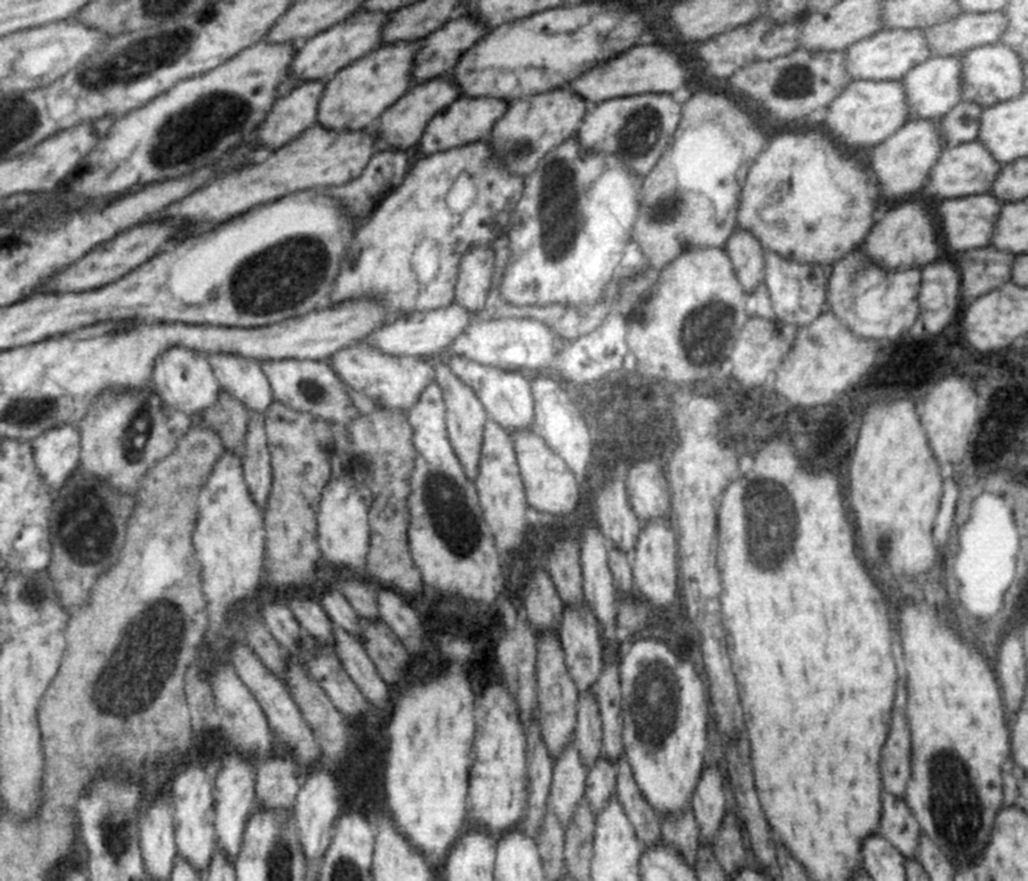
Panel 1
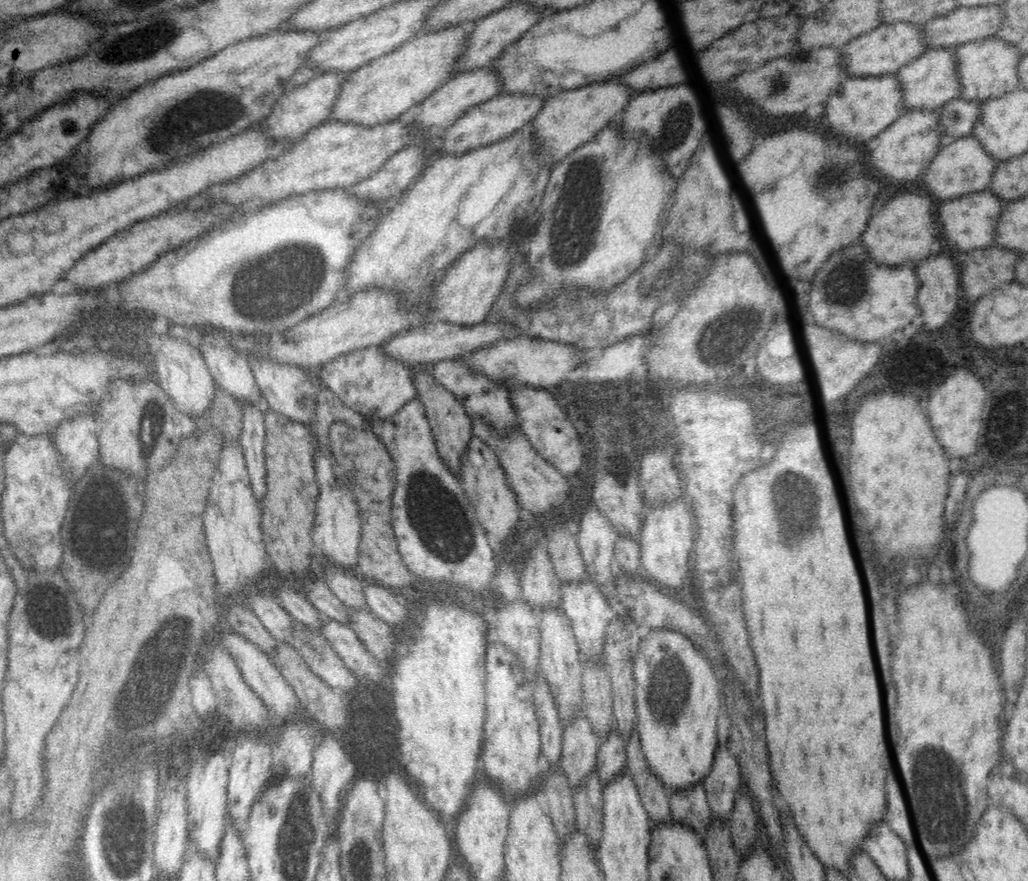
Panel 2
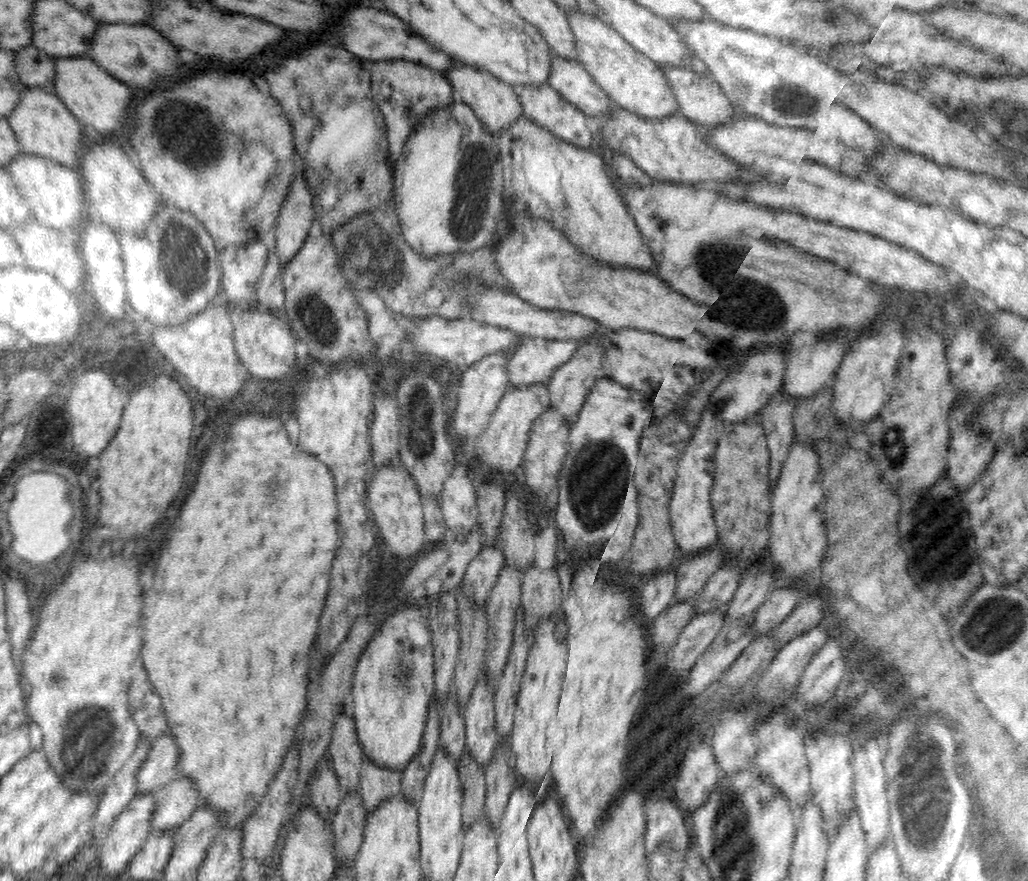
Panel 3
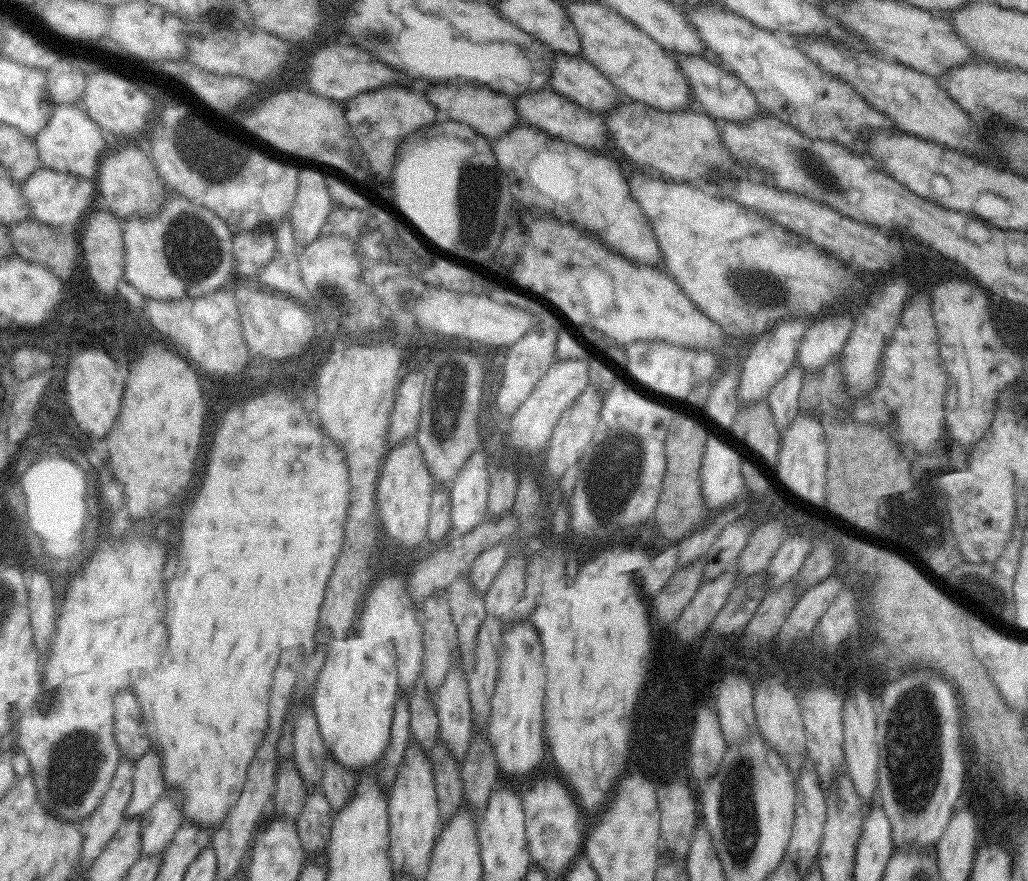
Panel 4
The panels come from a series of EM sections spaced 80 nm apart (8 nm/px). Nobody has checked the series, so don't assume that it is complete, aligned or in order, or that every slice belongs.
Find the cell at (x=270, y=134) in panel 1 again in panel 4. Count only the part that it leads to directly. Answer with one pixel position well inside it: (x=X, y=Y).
(x=703, y=78)

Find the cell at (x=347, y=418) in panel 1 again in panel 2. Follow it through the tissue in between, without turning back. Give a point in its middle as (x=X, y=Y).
(x=288, y=391)

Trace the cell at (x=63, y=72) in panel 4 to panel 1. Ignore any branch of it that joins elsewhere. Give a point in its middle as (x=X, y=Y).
(x=962, y=125)

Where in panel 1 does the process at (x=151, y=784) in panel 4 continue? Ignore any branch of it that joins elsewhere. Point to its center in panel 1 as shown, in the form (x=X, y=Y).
(x=899, y=826)

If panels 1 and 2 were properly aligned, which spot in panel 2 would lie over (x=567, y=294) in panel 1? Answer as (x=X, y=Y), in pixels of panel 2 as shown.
(x=571, y=312)

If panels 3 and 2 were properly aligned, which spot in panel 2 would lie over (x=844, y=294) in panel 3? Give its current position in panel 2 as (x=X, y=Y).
(x=182, y=278)

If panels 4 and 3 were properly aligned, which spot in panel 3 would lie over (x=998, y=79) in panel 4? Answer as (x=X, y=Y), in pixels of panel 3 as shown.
(x=958, y=72)

